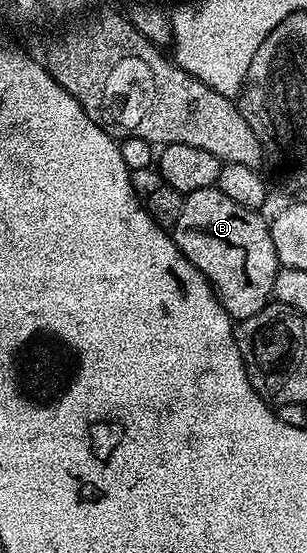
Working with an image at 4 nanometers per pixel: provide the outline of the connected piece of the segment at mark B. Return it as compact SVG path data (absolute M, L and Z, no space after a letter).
M216 186L184 195L182 216L174 228L178 248L207 278L233 320L254 316L269 305L278 263L269 223L263 213L234 204Z

